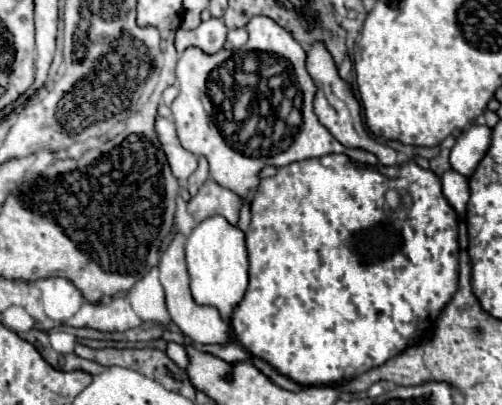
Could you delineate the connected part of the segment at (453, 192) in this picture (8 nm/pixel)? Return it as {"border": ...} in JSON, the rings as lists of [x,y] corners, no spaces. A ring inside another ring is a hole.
{"border":[[[448,169],[442,175],[442,191],[446,201],[454,207],[454,211],[458,213],[460,219],[466,217],[466,201],[470,197],[468,191],[468,179],[462,177],[460,173],[454,173],[454,169]]]}

